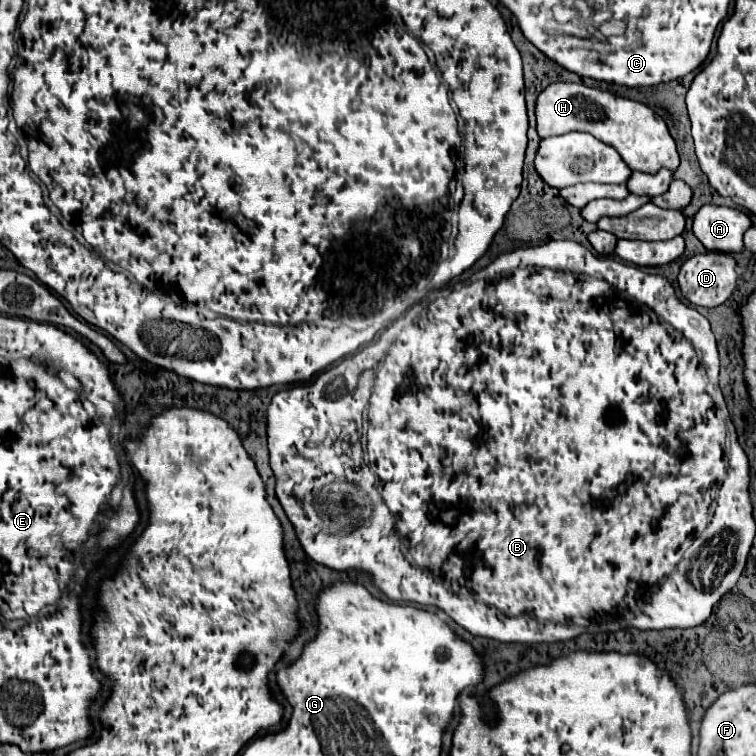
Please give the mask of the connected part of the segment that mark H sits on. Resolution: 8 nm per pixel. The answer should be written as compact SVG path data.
M556 82L540 92L536 104L536 122L540 138L560 136L566 132L588 132L598 140L614 146L622 160L638 172L658 172L660 168L676 170L680 164L680 156L676 150L676 142L668 132L666 122L652 112L648 106L620 98L612 92L588 88L584 84L566 84Z

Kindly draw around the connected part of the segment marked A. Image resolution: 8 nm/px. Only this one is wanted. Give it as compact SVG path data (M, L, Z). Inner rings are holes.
M702 206L694 216L692 232L708 248L716 252L740 252L744 248L744 232L752 226L746 212L728 206Z

